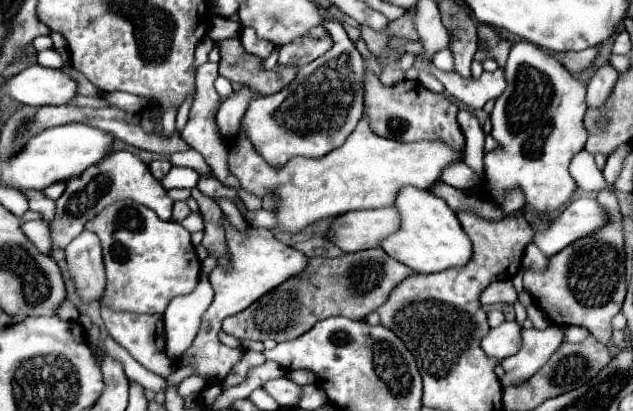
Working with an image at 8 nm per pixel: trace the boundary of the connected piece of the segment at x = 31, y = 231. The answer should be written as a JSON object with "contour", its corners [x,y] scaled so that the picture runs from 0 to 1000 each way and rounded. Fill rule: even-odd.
{"contour":[[[43,538],[33,547],[36,567],[55,591],[55,601],[65,616],[84,616],[81,611],[81,567],[77,567],[77,547],[71,538]]]}

